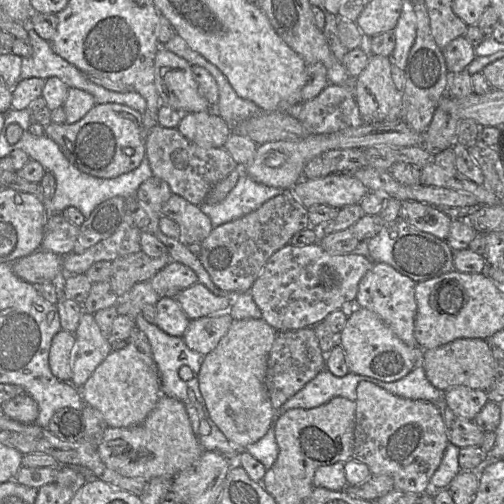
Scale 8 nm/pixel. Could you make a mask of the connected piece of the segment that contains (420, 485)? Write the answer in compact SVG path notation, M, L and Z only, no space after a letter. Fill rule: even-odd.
M361 382L356 391L352 459L364 463L373 476L391 476L396 491L428 492L430 478L449 444L441 414L441 407L447 406L402 398L369 382Z

